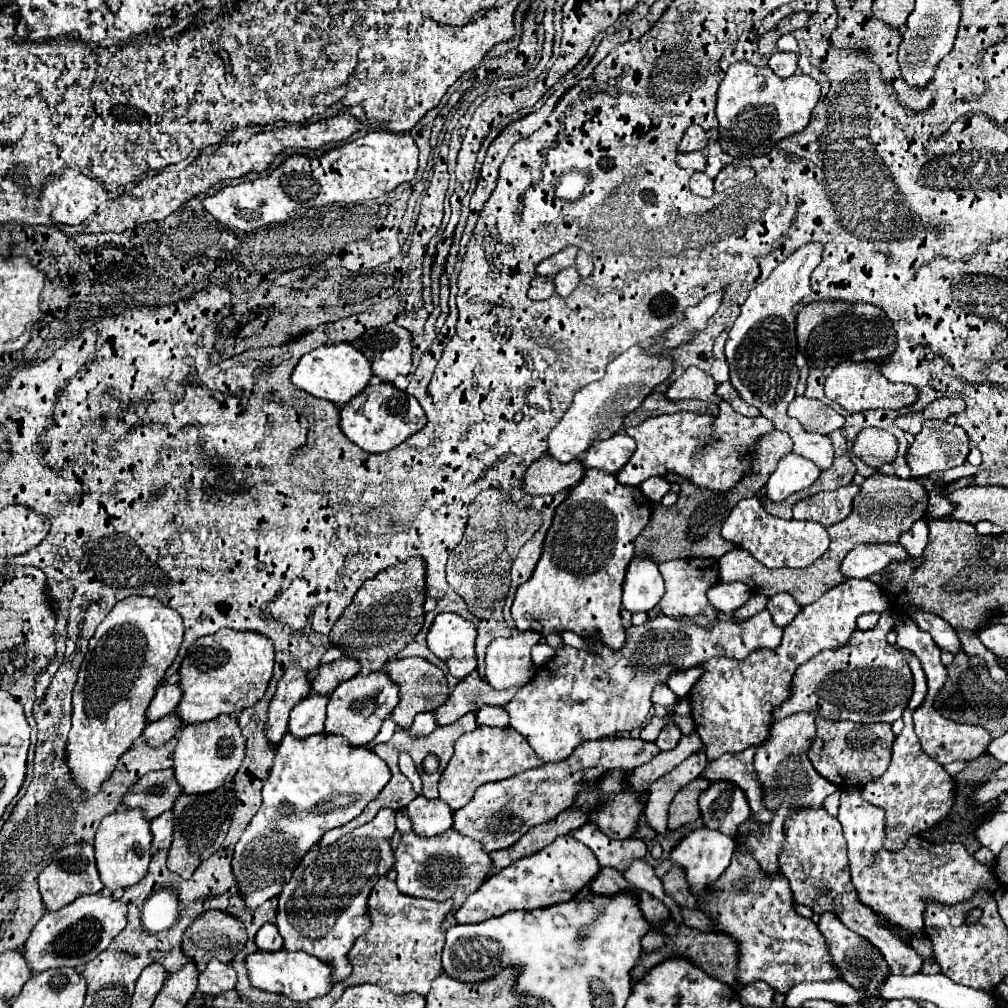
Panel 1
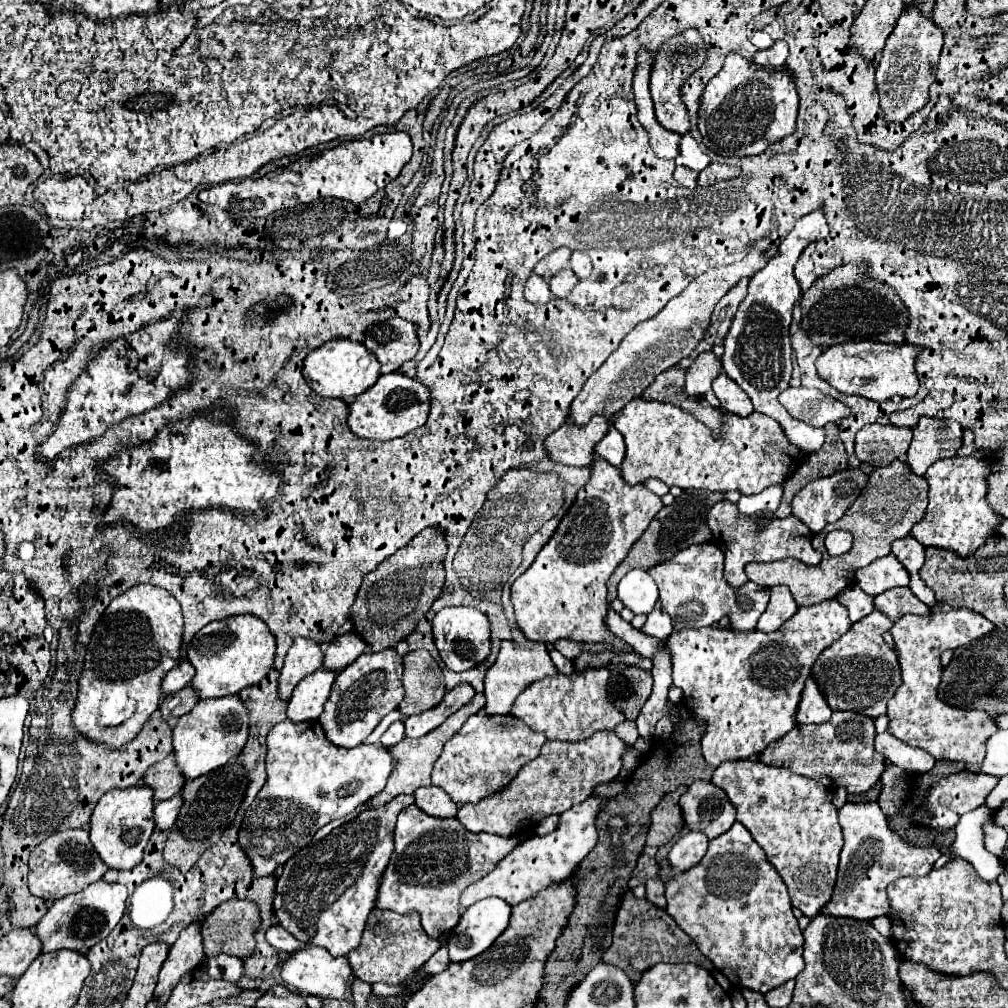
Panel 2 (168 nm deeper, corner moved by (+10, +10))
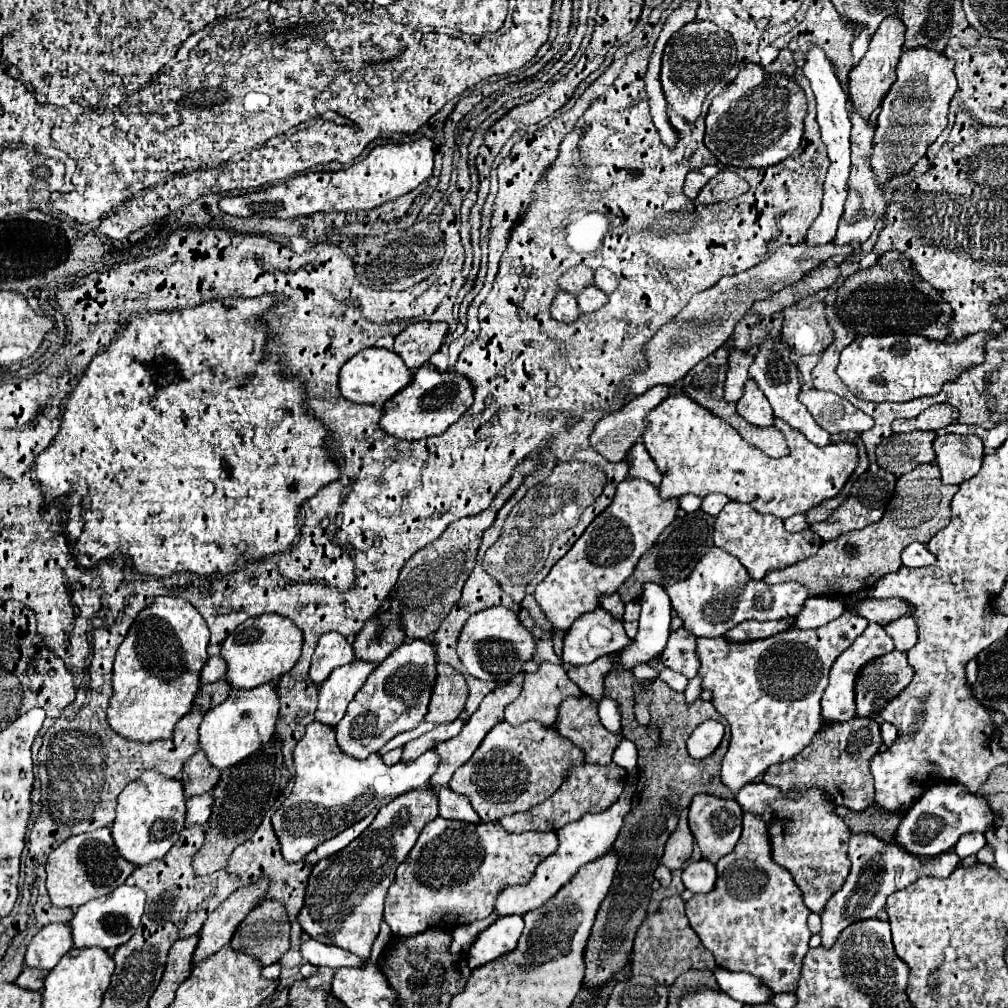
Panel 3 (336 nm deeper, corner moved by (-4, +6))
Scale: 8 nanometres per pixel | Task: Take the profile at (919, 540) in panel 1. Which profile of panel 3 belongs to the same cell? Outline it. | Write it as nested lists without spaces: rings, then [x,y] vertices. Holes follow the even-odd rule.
[[[915,542],[915,544],[909,544],[909,548],[903,552],[903,564],[909,568],[931,566],[931,564],[935,564],[935,556],[927,550],[925,544]]]

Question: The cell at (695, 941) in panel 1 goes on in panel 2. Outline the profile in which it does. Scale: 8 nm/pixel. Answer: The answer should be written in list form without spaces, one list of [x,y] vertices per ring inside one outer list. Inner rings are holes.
[[[631,890],[623,896],[621,908],[617,910],[615,928],[613,928],[613,944],[603,954],[603,962],[619,966],[633,982],[637,982],[645,970],[653,968],[659,962],[669,962],[669,964],[693,962],[709,972],[715,970],[711,960],[705,958],[695,944],[681,946],[681,928],[675,924],[675,920],[663,908],[651,904],[649,900],[635,898],[631,894]]]

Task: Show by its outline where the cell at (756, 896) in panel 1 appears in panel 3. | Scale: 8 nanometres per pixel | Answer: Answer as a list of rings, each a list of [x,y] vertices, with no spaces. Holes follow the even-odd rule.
[[[747,812],[743,814],[743,834],[735,850],[717,862],[717,882],[713,890],[707,894],[693,894],[693,898],[685,902],[685,914],[703,946],[713,952],[717,966],[731,972],[753,974],[775,994],[797,990],[803,958],[809,950],[811,932],[807,928],[807,916],[811,912],[803,904],[803,894],[793,876],[783,866],[773,862],[767,830],[759,816]]]

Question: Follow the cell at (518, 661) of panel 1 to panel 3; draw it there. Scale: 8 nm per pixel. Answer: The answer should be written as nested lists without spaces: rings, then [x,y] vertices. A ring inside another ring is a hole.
[[[541,662],[537,672],[525,672],[523,674],[523,690],[517,696],[517,700],[513,700],[507,708],[505,708],[505,722],[517,726],[529,720],[537,720],[541,724],[551,724],[551,720],[555,720],[555,712],[561,704],[561,700],[565,700],[567,696],[579,696],[581,690],[569,680],[565,668],[561,664],[551,664],[551,662]]]

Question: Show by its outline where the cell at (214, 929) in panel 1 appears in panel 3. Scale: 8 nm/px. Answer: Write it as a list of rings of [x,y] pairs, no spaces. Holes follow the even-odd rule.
[[[263,900],[237,926],[229,944],[235,952],[243,952],[247,956],[253,956],[263,966],[269,966],[269,964],[277,962],[283,956],[283,952],[287,952],[287,948],[289,948],[289,928],[291,926],[289,926],[289,918],[287,918],[287,912],[285,912],[283,904],[279,904],[275,900]]]

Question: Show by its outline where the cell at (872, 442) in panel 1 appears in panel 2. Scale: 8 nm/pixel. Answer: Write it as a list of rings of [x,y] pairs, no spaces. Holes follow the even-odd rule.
[[[867,424],[857,432],[855,456],[871,466],[887,466],[909,450],[913,430],[899,426]]]

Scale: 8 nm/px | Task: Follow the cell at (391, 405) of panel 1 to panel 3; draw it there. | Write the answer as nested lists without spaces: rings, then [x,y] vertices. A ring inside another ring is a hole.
[[[423,364],[407,384],[383,406],[379,426],[393,438],[399,440],[421,440],[443,434],[459,416],[473,404],[473,390],[469,380],[457,372],[439,372],[429,364]]]

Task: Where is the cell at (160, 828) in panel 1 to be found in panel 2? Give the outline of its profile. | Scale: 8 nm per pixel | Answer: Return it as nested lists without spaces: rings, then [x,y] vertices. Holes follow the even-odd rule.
[[[177,794],[169,800],[163,800],[155,806],[155,824],[157,824],[157,830],[161,832],[169,832],[169,828],[175,824],[177,820],[177,812],[181,810],[181,804],[183,804],[183,798]]]

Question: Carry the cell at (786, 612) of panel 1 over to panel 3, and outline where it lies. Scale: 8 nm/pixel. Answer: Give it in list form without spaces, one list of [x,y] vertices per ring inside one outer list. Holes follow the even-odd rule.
[[[813,596],[805,600],[803,610],[793,618],[791,628],[807,630],[807,628],[819,628],[829,624],[831,620],[839,618],[845,612],[845,604],[841,598],[829,598],[829,596]]]

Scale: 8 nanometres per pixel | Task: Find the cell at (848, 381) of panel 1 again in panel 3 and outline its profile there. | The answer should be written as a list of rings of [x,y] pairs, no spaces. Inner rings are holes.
[[[973,334],[951,344],[923,340],[921,336],[863,336],[855,338],[841,352],[837,374],[857,398],[871,402],[909,402],[939,394],[943,382],[955,380],[963,370],[981,364],[983,346],[983,334]]]

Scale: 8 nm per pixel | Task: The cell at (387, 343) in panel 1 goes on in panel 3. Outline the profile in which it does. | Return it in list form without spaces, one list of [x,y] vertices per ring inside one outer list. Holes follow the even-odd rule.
[[[415,322],[395,336],[393,352],[401,356],[405,366],[415,372],[423,366],[441,346],[447,334],[445,322]]]

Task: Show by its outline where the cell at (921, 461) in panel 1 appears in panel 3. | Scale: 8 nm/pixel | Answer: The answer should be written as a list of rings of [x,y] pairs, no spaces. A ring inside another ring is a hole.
[[[937,434],[935,442],[933,442],[933,450],[937,454],[935,462],[941,470],[941,480],[943,484],[959,484],[971,476],[975,476],[975,472],[979,472],[981,466],[981,458],[983,458],[983,442],[979,436],[959,436],[959,434]]]

